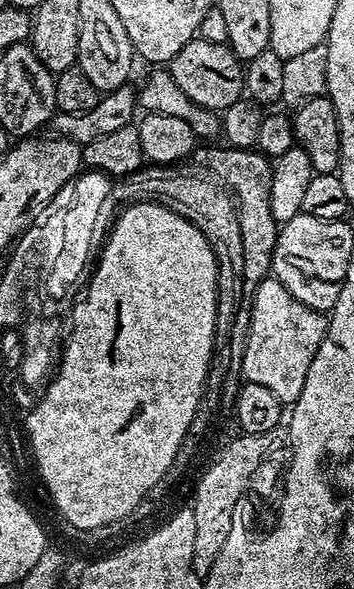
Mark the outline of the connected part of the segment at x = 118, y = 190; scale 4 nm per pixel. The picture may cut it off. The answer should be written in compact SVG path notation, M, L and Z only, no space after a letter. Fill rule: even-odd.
M198 147L195 152L197 164L201 168L192 168L189 162L145 166L140 172L132 172L114 179L113 189L109 191L103 202L103 210L99 210L99 218L95 218L95 230L91 234L90 257L96 258L101 255L101 250L105 247L111 231L111 225L114 223L115 213L130 204L146 202L162 204L164 208L171 209L187 222L194 224L208 240L219 240L221 236L221 228L209 228L211 222L223 216L223 228L225 228L225 212L237 210L239 234L243 234L243 294L247 294L247 298L253 298L259 282L270 275L279 231L277 219L271 214L273 166L270 157L264 156L260 150L253 148L201 147ZM212 175L218 176L233 191L235 199L229 197L228 190Z

